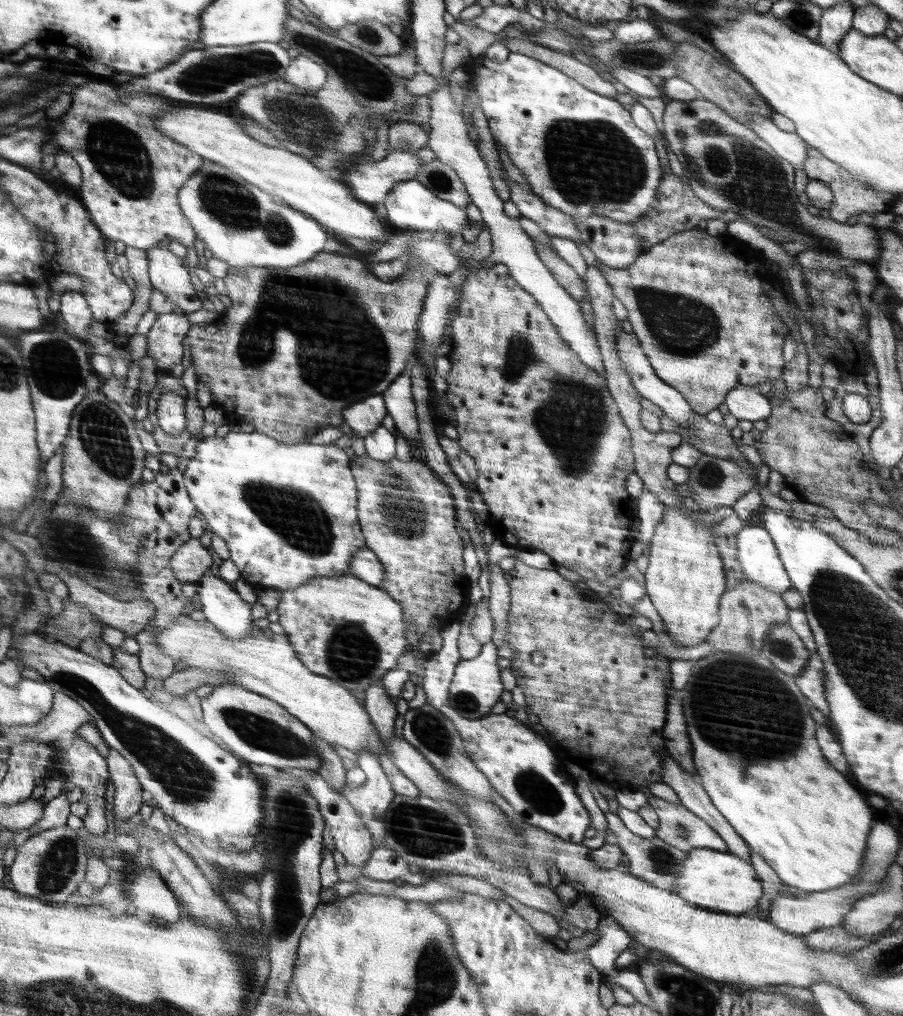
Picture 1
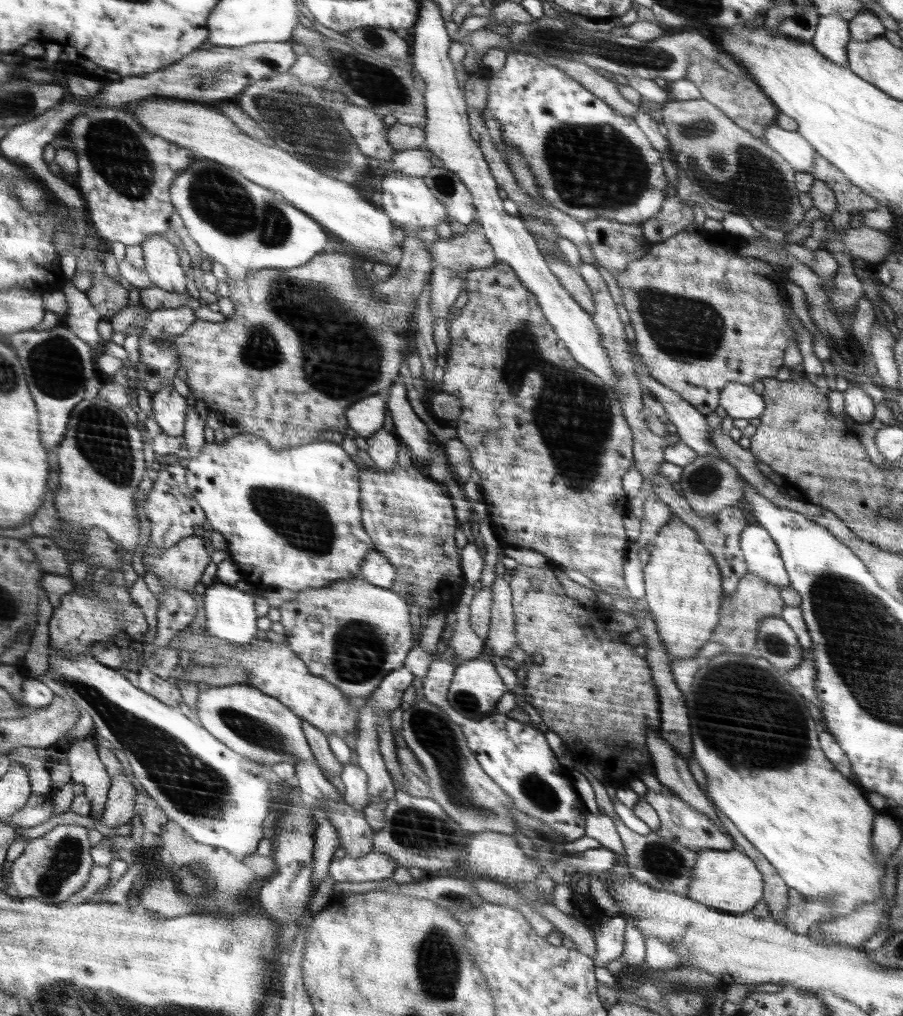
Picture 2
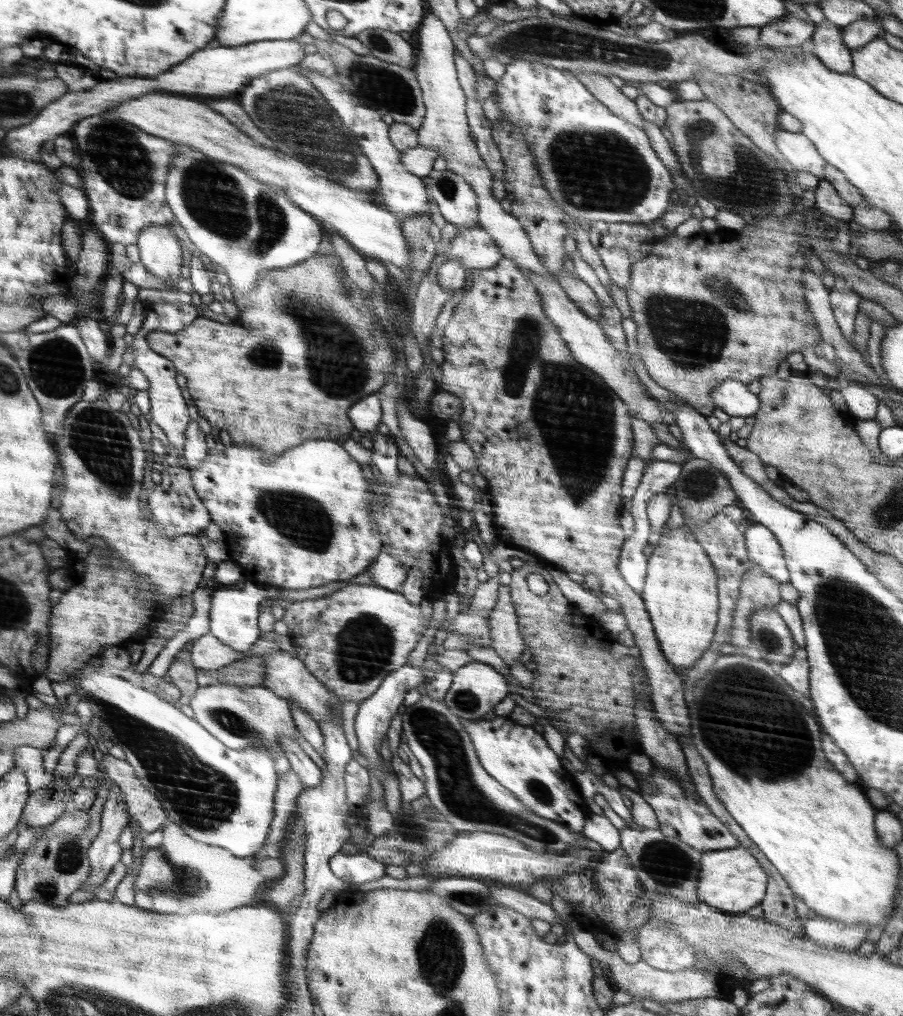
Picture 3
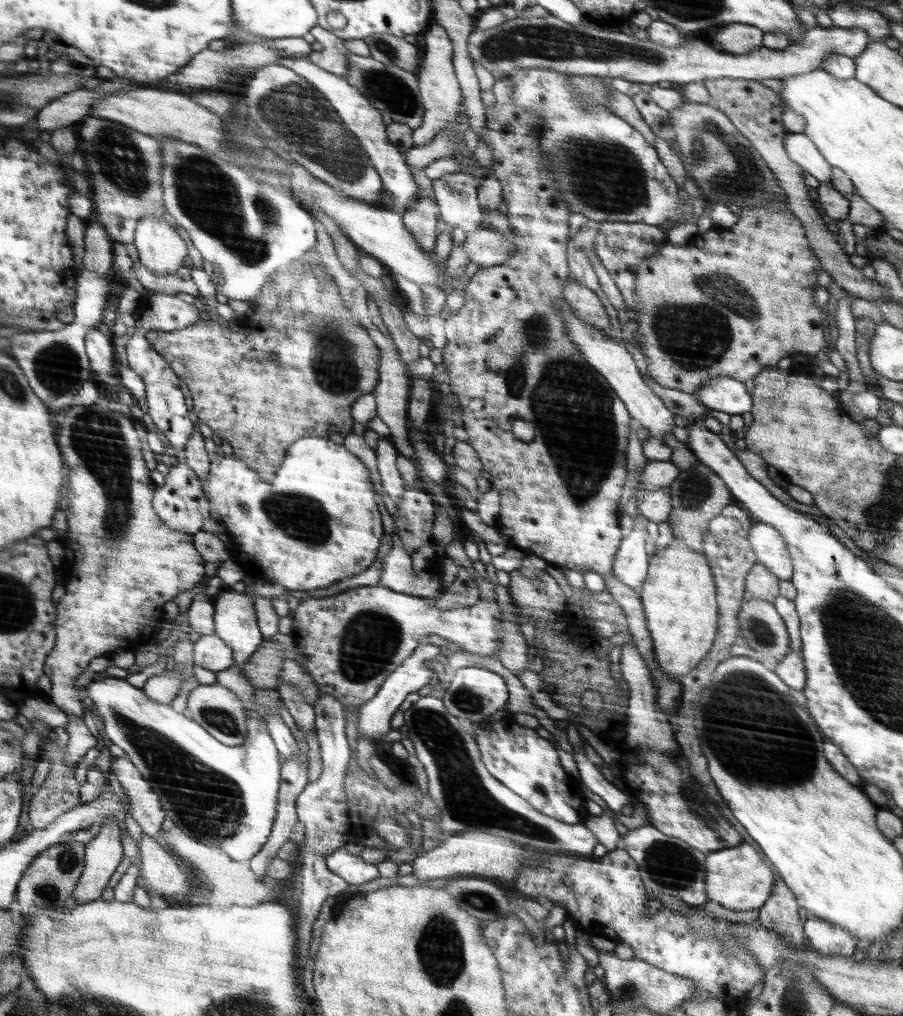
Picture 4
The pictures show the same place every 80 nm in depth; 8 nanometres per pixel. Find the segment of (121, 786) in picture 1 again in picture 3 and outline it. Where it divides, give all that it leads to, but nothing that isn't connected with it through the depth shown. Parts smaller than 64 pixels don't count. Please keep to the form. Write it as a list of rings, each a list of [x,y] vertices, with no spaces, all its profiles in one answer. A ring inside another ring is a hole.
[[[113,784],[101,814],[100,832],[88,851],[90,874],[83,889],[91,892],[90,900],[96,897],[94,890],[106,881],[114,866],[121,860],[123,850],[118,840],[122,830],[132,820],[123,797],[122,789]]]

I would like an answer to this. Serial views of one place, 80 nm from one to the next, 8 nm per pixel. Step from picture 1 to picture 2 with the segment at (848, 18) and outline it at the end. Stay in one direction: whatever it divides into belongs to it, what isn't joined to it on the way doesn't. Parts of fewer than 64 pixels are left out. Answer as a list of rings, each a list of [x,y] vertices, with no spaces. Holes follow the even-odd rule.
[[[834,14],[820,17],[815,35],[808,41],[809,44],[832,62],[846,66],[847,44],[850,40],[848,22]]]

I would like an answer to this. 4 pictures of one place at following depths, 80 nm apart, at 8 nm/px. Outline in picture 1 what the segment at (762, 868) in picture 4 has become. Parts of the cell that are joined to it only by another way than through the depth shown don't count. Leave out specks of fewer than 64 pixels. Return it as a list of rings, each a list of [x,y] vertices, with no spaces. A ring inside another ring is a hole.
[[[708,848],[695,849],[688,853],[688,860],[682,862],[676,876],[676,886],[671,891],[702,909],[730,915],[752,913],[763,896],[763,887],[752,864],[726,851]]]

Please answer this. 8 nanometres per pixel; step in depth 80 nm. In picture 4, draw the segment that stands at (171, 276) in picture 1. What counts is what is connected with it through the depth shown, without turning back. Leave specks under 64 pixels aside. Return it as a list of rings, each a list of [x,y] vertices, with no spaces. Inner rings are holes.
[[[151,214],[138,221],[133,243],[139,262],[160,276],[176,274],[188,252],[176,230],[163,218],[154,218]]]

